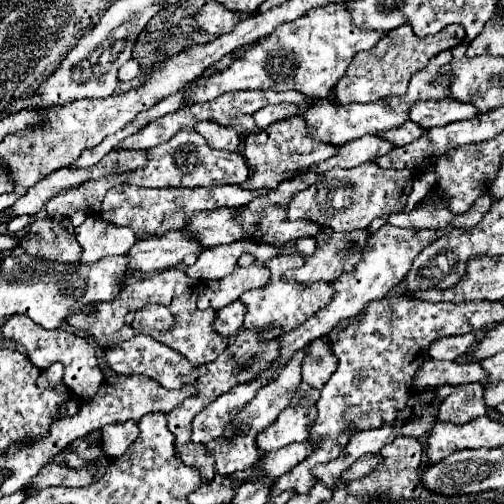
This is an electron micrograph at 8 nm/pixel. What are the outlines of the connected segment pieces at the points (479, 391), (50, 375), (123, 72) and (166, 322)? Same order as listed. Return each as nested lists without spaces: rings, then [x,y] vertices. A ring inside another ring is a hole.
[[[457,385],[455,391],[439,405],[439,421],[465,425],[481,415],[485,415],[485,401],[483,401],[483,385]]]
[[[53,363],[51,367],[43,369],[41,375],[37,377],[37,387],[49,387],[49,389],[55,389],[63,383],[63,367],[61,363]]]
[[[127,61],[125,65],[121,65],[119,67],[119,73],[117,73],[117,77],[119,77],[119,81],[123,81],[123,83],[127,83],[127,81],[133,81],[133,79],[137,79],[139,77],[139,73],[141,73],[141,69],[139,69],[139,65],[137,65],[137,61]]]
[[[149,305],[137,311],[137,325],[145,325],[145,327],[155,327],[155,329],[169,329],[173,325],[173,317],[169,313],[167,307],[163,305]]]

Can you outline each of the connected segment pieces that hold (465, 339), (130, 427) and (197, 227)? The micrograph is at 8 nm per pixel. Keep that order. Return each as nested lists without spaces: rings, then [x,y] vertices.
[[[465,333],[465,335],[457,335],[457,337],[445,337],[445,339],[437,339],[437,343],[433,343],[433,347],[429,347],[429,355],[433,359],[449,359],[449,361],[457,361],[461,359],[461,355],[465,355],[471,345],[475,343],[475,335],[473,333]]]
[[[117,423],[101,429],[101,447],[109,457],[119,457],[137,439],[137,423]]]
[[[217,209],[209,213],[197,213],[193,219],[189,219],[189,235],[197,239],[203,247],[215,247],[215,245],[227,245],[233,241],[239,241],[243,237],[243,227],[237,217],[239,209]]]

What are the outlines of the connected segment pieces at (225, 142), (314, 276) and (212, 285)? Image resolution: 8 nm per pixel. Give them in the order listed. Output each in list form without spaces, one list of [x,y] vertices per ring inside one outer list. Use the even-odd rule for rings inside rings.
[[[197,123],[195,131],[201,133],[213,149],[237,151],[241,145],[237,131],[233,131],[231,127],[221,127],[219,123]]]
[[[325,227],[325,231],[321,231],[321,235],[315,237],[317,241],[317,247],[313,251],[313,255],[301,255],[305,259],[303,267],[295,269],[293,275],[295,275],[295,281],[301,283],[301,285],[309,285],[309,283],[315,283],[315,281],[325,281],[325,283],[333,283],[341,277],[341,273],[345,271],[353,271],[355,263],[361,261],[361,251],[365,247],[369,239],[369,229],[357,229],[357,231],[331,231]]]
[[[251,265],[251,267],[235,267],[235,271],[219,281],[203,281],[199,287],[199,309],[221,309],[241,297],[241,293],[263,287],[269,283],[269,269]]]

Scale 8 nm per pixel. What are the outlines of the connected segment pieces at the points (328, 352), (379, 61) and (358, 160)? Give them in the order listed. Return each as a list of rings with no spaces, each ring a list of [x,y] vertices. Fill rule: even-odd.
[[[315,339],[305,349],[305,359],[301,365],[301,379],[309,383],[313,389],[319,389],[329,381],[333,371],[337,369],[337,357],[333,355],[331,345],[323,339]]]
[[[401,25],[389,33],[393,33],[393,37],[385,35],[375,47],[371,47],[369,51],[361,53],[353,59],[353,63],[347,69],[347,75],[335,85],[339,105],[347,105],[353,101],[371,103],[371,101],[377,101],[387,95],[403,95],[407,91],[409,79],[415,71],[423,69],[427,65],[427,61],[431,57],[435,57],[437,53],[441,53],[445,49],[453,49],[463,41],[463,27],[457,27],[457,25],[449,25],[449,27],[445,27],[445,31],[441,31],[437,35],[429,35],[425,39],[413,35],[409,25]]]
[[[365,135],[357,141],[349,141],[345,145],[341,145],[341,151],[337,151],[337,155],[329,157],[327,161],[315,165],[313,169],[321,175],[333,167],[341,167],[341,169],[351,169],[357,165],[363,165],[367,161],[373,161],[375,157],[381,157],[385,153],[389,153],[393,149],[393,145],[377,135]]]

